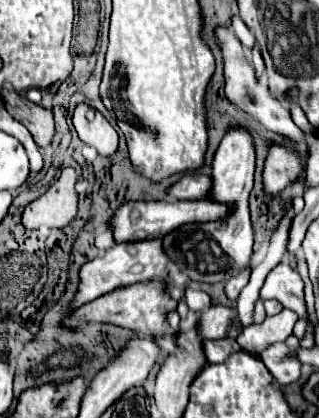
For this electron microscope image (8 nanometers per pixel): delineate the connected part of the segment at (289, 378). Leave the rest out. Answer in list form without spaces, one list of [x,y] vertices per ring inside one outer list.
[[[272,343],[272,347],[266,347],[266,351],[260,353],[260,357],[280,385],[292,385],[300,379],[302,363],[298,361],[296,351],[286,343]]]

